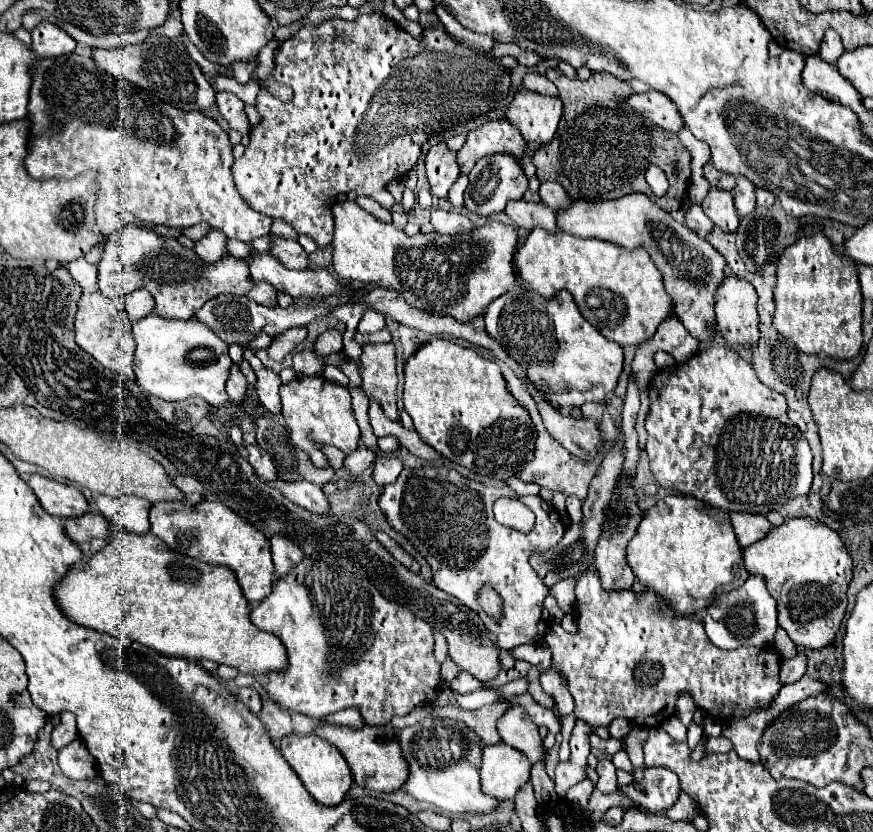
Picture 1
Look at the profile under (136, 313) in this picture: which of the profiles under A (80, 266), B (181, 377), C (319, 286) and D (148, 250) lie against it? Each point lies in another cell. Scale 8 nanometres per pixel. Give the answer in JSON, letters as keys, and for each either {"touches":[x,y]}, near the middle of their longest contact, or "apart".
{"A":"apart","B":{"touches":[143,317]},"C":"apart","D":{"touches":[146,291]}}

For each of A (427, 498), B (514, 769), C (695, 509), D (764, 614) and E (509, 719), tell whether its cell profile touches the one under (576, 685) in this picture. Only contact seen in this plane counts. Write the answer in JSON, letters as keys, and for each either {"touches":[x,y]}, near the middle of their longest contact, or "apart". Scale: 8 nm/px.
{"A":{"touches":[546,632]},"B":"apart","C":{"touches":[669,604]},"D":{"touches":[727,649]},"E":"apart"}

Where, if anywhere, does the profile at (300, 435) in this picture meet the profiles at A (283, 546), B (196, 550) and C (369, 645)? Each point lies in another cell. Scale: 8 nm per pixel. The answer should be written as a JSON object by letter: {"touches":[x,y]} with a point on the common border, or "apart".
{"A":"apart","B":"apart","C":"apart"}

